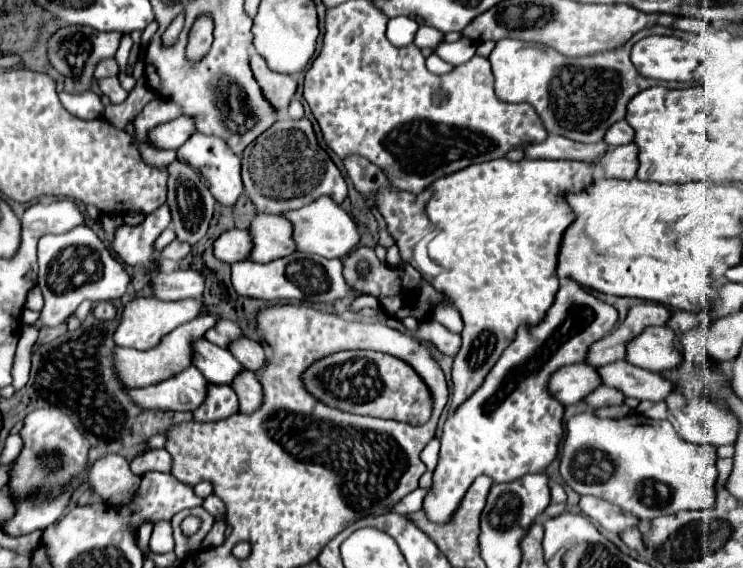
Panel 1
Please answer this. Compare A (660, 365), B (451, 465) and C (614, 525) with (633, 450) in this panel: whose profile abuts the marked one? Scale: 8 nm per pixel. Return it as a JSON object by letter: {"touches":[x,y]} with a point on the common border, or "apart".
{"A":"apart","B":{"touches":[562,438]},"C":{"touches":[615,505]}}

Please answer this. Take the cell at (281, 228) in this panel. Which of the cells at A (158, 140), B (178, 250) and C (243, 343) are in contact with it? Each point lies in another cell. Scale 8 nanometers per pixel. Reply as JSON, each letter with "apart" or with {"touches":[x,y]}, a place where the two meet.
{"A":"apart","B":"apart","C":"apart"}

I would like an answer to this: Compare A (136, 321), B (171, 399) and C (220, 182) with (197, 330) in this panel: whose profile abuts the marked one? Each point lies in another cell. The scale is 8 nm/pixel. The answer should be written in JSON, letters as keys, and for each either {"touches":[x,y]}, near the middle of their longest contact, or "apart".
{"A":{"touches":[160,339]},"B":{"touches":[160,381]},"C":"apart"}

